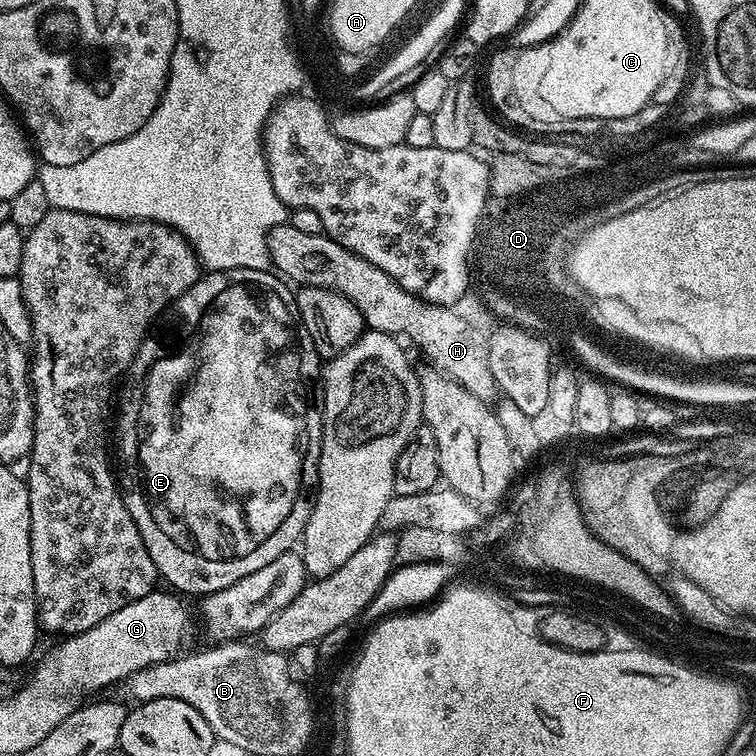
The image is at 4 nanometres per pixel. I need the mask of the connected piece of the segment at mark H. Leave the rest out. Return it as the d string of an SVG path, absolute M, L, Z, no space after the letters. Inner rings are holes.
M291 222L279 224L269 231L268 252L279 275L293 285L342 294L360 311L371 331L389 334L405 332L441 376L447 376L478 400L492 402L497 399L494 374L490 374L488 336L480 333L466 317L459 316L456 310L442 304L429 304L417 293L398 286L390 274L378 270L378 266L370 266L366 258L346 250L327 234L302 234L302 230L294 230Z

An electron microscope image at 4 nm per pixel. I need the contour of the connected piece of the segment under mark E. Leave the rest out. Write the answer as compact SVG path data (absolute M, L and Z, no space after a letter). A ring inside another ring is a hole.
M226 270L225 272L208 272L203 278L191 284L191 286L184 291L176 303L171 305L170 311L167 313L168 321L164 324L164 344L159 344L152 334L144 337L144 342L136 352L136 358L132 362L130 369L130 377L132 376L132 385L129 386L128 392L119 393L118 404L120 400L120 429L115 429L114 436L114 452L120 455L120 468L118 464L118 487L120 495L124 498L124 505L126 510L130 510L130 518L134 518L134 526L138 526L138 534L142 534L142 542L145 544L147 540L184 540L184 548L200 548L200 554L212 554L214 548L220 548L222 556L228 558L228 562L236 562L236 558L242 556L251 557L252 551L255 547L261 547L263 543L275 535L275 531L282 526L283 520L291 515L291 511L300 509L302 507L311 507L314 499L313 486L318 480L318 469L320 466L320 434L310 434L310 430L321 430L322 428L322 412L316 404L312 401L312 383L317 383L318 377L322 372L322 360L320 364L320 356L316 353L316 344L311 340L309 329L304 327L304 322L300 318L300 311L296 305L296 292L279 275L273 271L265 270L259 272L258 270Z

